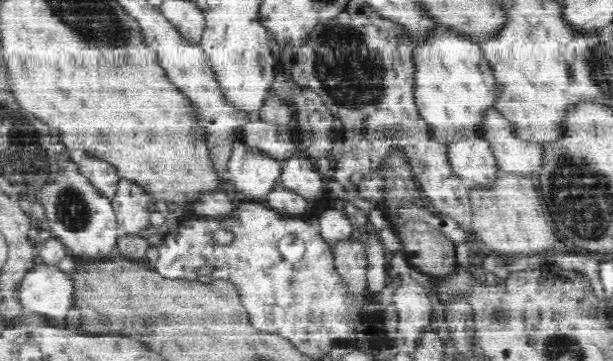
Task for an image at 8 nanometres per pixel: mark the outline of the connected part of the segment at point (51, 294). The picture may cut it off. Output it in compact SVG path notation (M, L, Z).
M41 264L40 266L35 265L25 275L24 280L21 282L20 300L27 311L51 317L51 319L55 319L54 323L59 326L65 325L65 318L69 313L69 309L73 309L76 305L75 293L74 280L65 271L61 271L56 265Z

